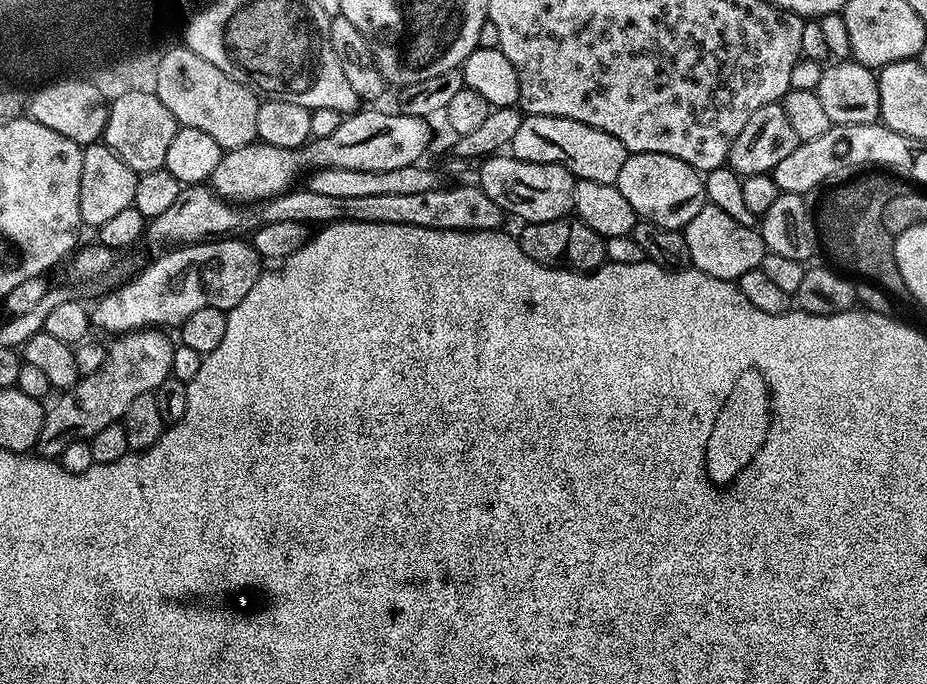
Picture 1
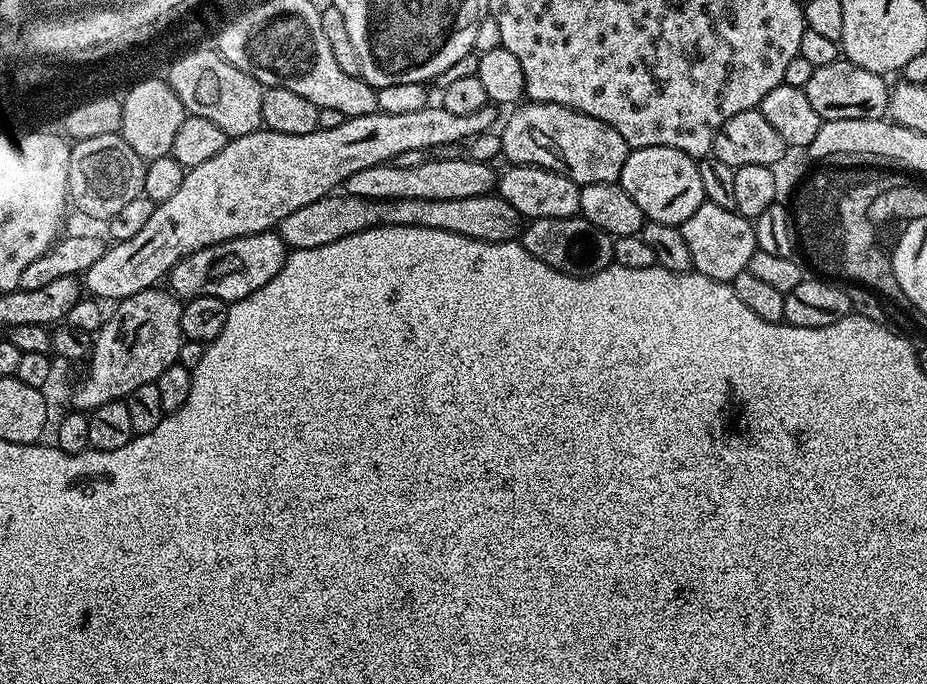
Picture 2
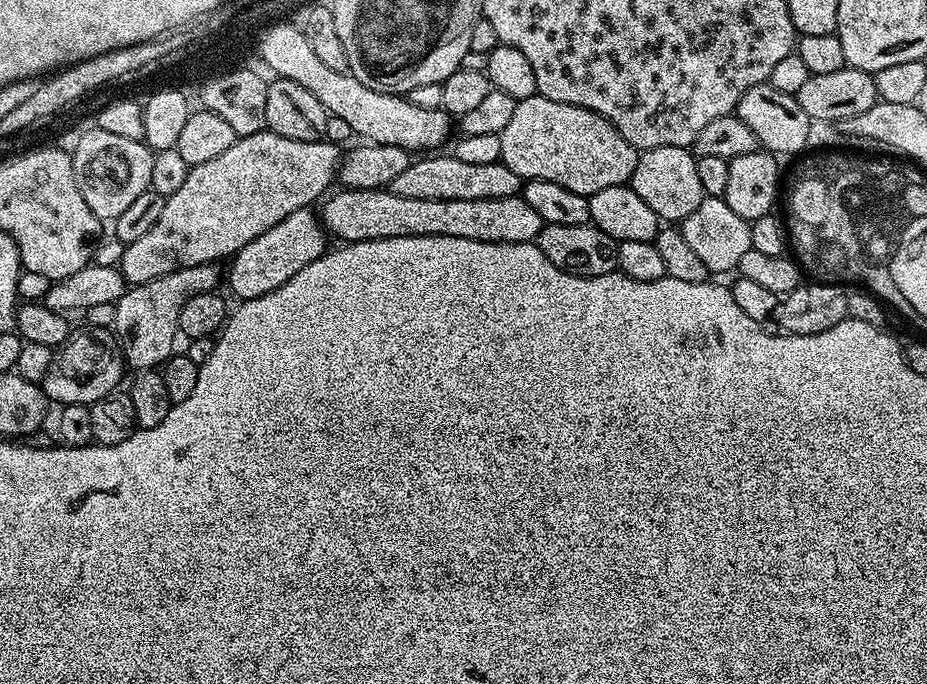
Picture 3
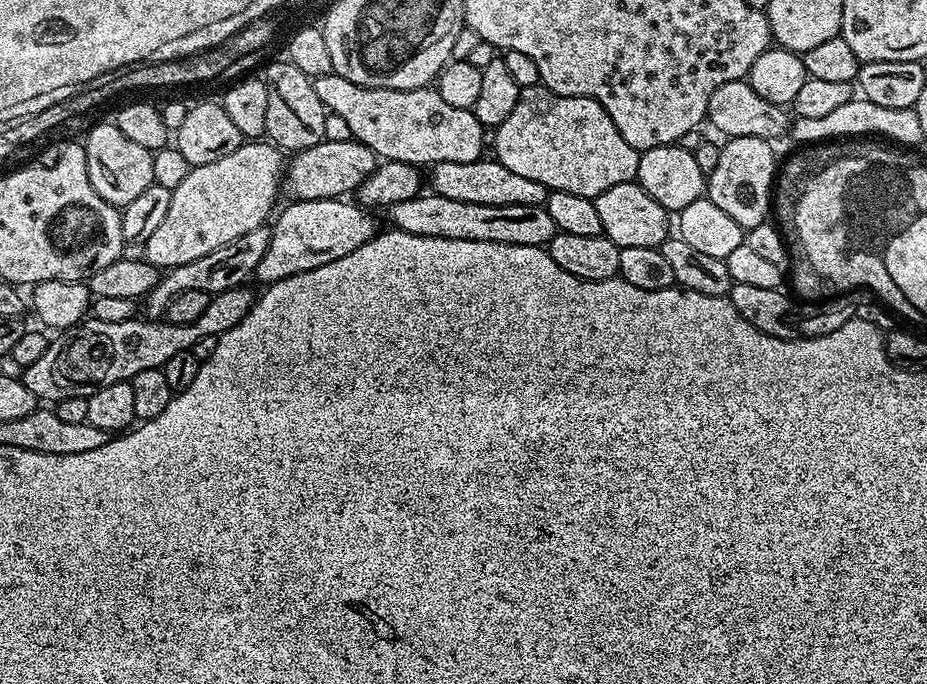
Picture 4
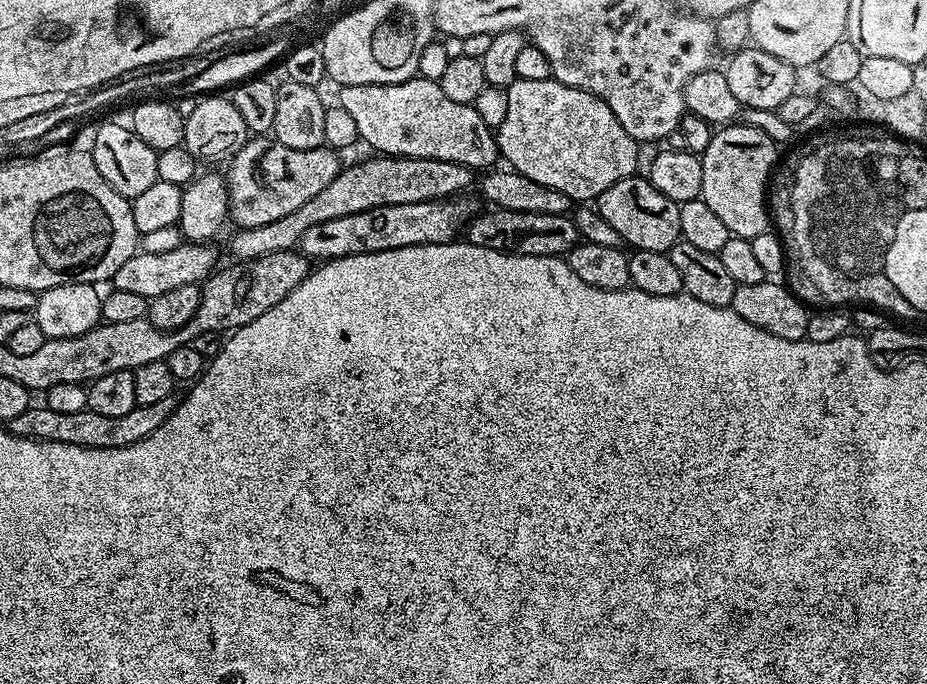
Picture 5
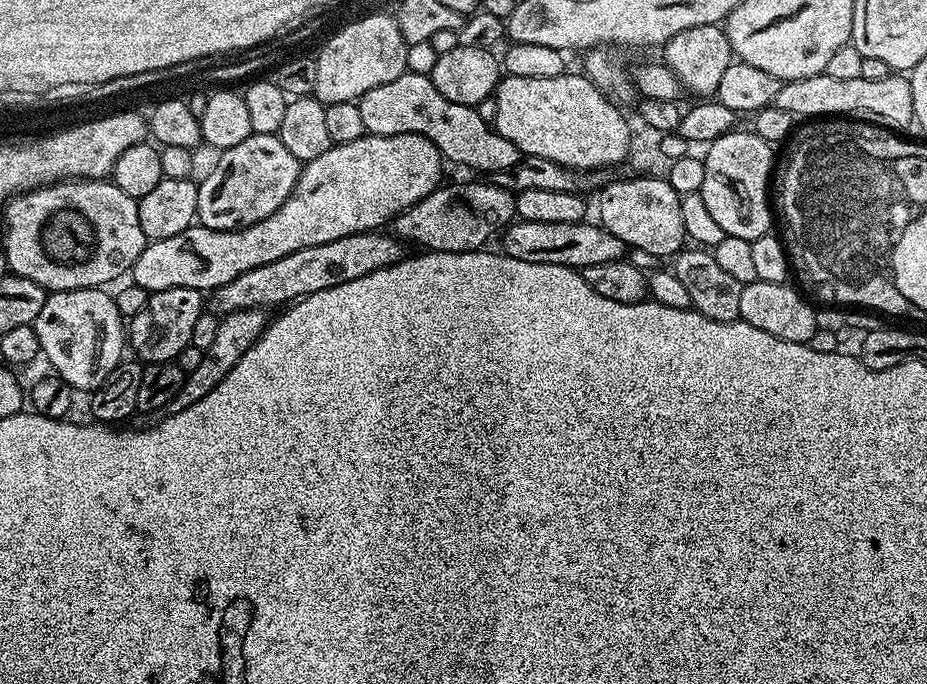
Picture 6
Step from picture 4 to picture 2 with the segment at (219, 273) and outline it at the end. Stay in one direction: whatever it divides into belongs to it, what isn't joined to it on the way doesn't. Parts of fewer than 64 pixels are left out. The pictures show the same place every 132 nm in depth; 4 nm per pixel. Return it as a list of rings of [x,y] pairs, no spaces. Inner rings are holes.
[[[164,286],[147,288],[130,298],[119,301],[113,308],[116,309],[105,319],[103,328],[95,333],[90,359],[87,361],[88,373],[85,374],[84,381],[72,392],[71,407],[85,414],[91,413],[92,409],[98,406],[106,406],[106,402],[124,400],[131,392],[138,390],[138,386],[155,384],[159,375],[167,367],[181,359],[180,319],[184,305],[181,297],[175,292]]]

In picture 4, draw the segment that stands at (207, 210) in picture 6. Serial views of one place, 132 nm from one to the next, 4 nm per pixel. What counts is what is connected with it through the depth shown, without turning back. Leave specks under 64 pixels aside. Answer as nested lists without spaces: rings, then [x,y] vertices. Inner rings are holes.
[[[351,139],[344,142],[324,140],[318,146],[295,153],[282,180],[282,192],[289,201],[335,200],[355,193],[356,187],[376,169],[378,157],[364,144]]]

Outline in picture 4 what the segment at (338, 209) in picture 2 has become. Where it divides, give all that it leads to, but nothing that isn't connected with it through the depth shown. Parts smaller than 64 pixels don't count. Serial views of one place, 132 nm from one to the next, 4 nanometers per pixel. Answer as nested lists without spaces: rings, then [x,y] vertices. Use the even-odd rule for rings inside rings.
[[[428,192],[396,202],[389,205],[386,215],[397,231],[418,234],[424,237],[444,237],[451,240],[469,240],[470,242],[498,242],[499,244],[513,244],[514,246],[534,246],[544,248],[557,234],[554,226],[554,218],[544,208],[543,204],[538,206],[478,206],[478,202],[457,202],[452,198]]]

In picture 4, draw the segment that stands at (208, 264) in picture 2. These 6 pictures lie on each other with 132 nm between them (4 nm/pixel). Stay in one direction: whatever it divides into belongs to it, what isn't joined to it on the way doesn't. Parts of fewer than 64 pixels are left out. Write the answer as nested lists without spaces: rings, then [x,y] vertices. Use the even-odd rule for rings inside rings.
[[[348,198],[335,200],[294,200],[289,208],[275,217],[276,224],[271,225],[272,237],[262,262],[258,262],[254,273],[261,285],[267,286],[282,278],[326,266],[326,262],[338,262],[346,254],[354,254],[358,246],[366,246],[378,232],[376,220],[369,209]]]

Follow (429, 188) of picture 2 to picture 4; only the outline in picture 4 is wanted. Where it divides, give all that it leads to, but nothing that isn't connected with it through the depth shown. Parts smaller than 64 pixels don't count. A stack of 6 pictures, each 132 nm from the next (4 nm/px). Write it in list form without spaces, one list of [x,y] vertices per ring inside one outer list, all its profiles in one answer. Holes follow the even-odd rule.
[[[481,158],[474,162],[442,162],[431,167],[430,186],[435,194],[457,202],[478,202],[478,206],[538,206],[548,199],[550,189],[534,178],[525,178],[506,170],[495,158]]]

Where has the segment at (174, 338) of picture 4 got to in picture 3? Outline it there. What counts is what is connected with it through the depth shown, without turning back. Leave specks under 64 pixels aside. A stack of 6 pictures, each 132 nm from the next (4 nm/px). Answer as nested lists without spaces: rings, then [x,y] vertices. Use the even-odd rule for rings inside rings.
[[[81,328],[81,332],[73,331],[53,351],[50,371],[46,373],[42,385],[45,396],[53,405],[93,404],[98,402],[98,398],[106,398],[106,394],[110,394],[119,385],[116,383],[125,379],[126,365],[115,335],[107,328]]]

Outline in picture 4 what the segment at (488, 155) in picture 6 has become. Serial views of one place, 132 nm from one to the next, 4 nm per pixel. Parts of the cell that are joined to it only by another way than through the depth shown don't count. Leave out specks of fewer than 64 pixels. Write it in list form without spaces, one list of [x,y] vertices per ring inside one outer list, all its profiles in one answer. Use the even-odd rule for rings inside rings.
[[[338,75],[318,76],[312,81],[318,98],[322,98],[329,113],[337,115],[350,126],[352,139],[375,152],[381,161],[397,160],[417,166],[433,166],[442,162],[474,162],[485,155],[486,129],[478,122],[471,108],[449,106],[436,92],[435,87],[414,90],[390,90],[389,88],[363,88]]]

